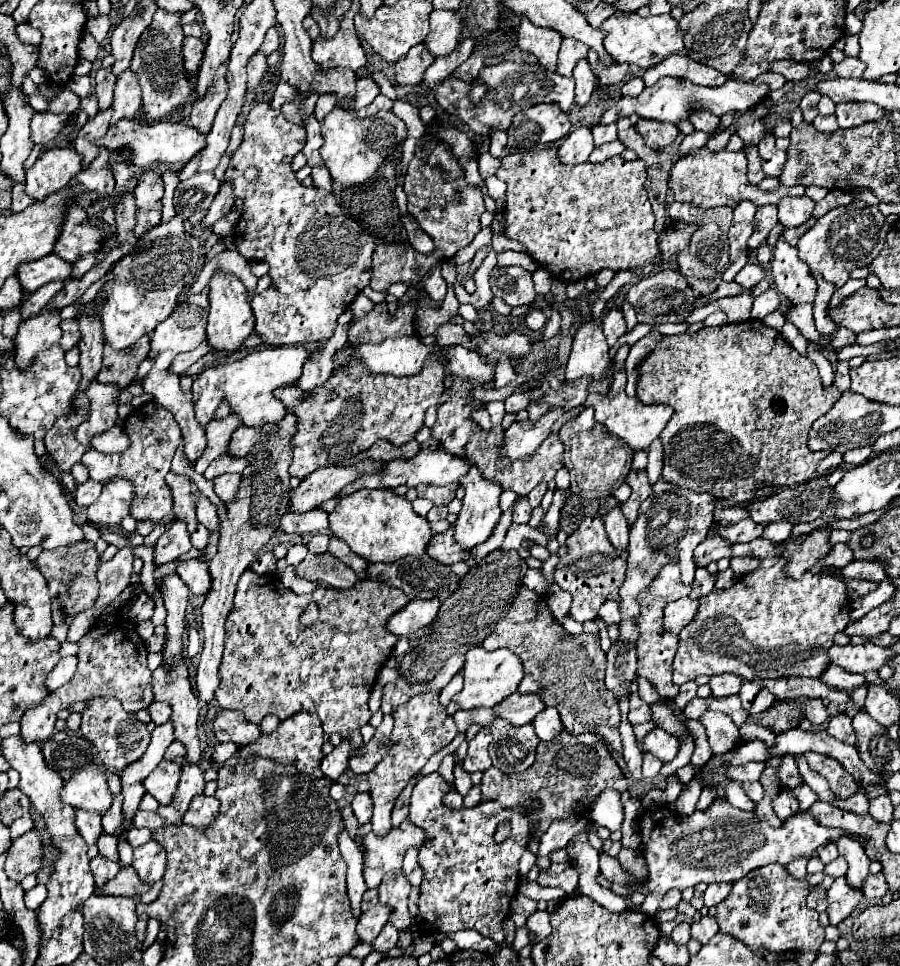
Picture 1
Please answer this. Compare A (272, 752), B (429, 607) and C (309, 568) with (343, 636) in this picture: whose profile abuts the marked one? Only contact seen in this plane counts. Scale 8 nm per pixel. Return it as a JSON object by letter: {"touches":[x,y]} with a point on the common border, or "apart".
{"A":{"touches":[309,713]},"B":{"touches":[389,618]},"C":{"touches":[340,589]}}

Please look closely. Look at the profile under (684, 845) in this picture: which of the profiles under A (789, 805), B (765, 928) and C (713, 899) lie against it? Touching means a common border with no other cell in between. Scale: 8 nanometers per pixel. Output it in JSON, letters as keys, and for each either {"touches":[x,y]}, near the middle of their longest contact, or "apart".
{"A":{"touches":[790,815]},"B":{"touches":[759,867]},"C":{"touches":[719,882]}}

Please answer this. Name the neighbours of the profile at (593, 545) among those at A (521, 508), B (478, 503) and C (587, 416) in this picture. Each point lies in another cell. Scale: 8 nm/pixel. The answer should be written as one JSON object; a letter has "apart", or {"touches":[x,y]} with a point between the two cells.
{"A":"apart","B":"apart","C":{"touches":[581,520]}}

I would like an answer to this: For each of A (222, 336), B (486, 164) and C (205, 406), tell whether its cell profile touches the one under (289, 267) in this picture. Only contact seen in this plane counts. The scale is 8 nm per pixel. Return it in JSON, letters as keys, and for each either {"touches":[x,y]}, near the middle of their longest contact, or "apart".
{"A":{"touches":[253,314]},"B":"apart","C":{"touches":[283,345]}}

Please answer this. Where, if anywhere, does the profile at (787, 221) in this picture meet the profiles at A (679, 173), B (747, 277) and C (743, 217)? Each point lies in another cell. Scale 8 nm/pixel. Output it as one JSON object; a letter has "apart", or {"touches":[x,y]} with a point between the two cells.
{"A":{"touches":[789,196]},"B":"apart","C":"apart"}

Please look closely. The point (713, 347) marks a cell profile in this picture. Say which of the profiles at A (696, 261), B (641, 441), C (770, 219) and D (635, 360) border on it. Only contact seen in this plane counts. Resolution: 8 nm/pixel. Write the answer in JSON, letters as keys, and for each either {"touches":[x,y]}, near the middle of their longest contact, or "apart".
{"A":"apart","B":{"touches":[659,403]},"C":"apart","D":{"touches":[641,364]}}

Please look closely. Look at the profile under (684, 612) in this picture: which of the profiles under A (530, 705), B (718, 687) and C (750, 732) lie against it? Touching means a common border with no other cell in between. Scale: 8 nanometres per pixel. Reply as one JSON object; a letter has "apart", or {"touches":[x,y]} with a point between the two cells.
{"A":"apart","B":"apart","C":"apart"}

